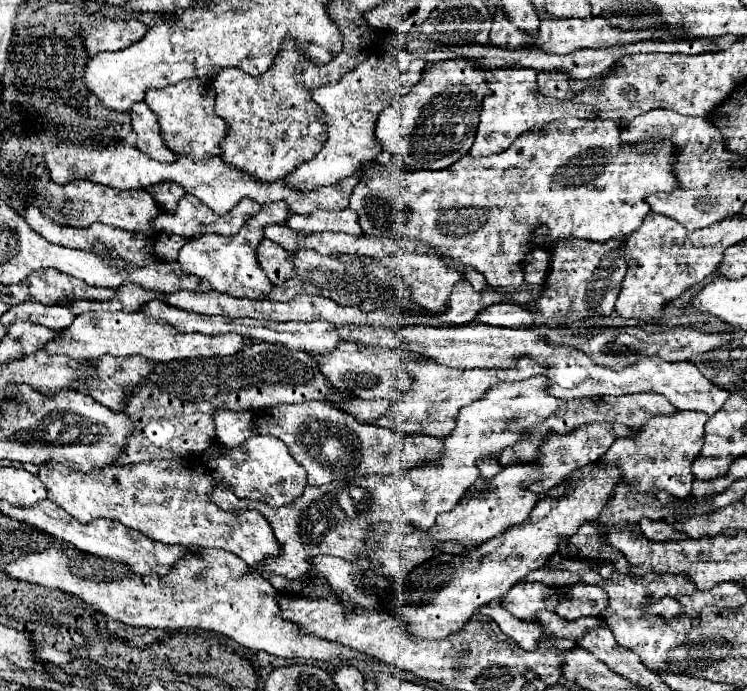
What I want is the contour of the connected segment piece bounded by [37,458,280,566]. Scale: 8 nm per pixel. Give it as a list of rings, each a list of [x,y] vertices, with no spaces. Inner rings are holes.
[[[198,458],[150,460],[128,466],[104,466],[90,472],[70,470],[54,462],[54,466],[42,464],[37,477],[48,490],[48,500],[82,524],[98,518],[116,520],[164,544],[224,548],[240,556],[248,566],[280,554],[270,524],[256,510],[230,514],[210,502],[206,494],[212,488],[212,476]]]

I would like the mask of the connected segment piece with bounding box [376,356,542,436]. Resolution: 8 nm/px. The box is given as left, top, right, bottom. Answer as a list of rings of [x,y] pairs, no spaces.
[[[518,356],[514,358],[514,368],[472,368],[472,370],[462,370],[462,368],[448,368],[436,362],[426,362],[426,364],[410,364],[408,366],[410,376],[414,378],[414,386],[408,394],[402,394],[398,402],[392,402],[390,410],[386,416],[382,416],[376,426],[384,426],[384,428],[392,428],[398,434],[430,434],[430,436],[442,436],[446,434],[446,430],[450,430],[450,422],[454,422],[454,414],[462,408],[468,406],[474,400],[480,400],[486,396],[486,392],[498,384],[498,382],[520,382],[526,380],[530,374],[538,374],[542,372],[540,366],[530,358],[530,356]]]

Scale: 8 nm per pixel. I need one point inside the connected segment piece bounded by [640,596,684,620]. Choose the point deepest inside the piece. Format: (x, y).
(666, 608)

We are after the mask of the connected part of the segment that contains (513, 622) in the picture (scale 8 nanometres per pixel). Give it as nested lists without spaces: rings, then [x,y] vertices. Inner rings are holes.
[[[502,604],[496,606],[484,606],[482,614],[488,614],[496,620],[502,632],[506,632],[512,640],[516,640],[526,650],[538,650],[540,642],[546,638],[542,626],[532,622],[522,622],[520,618],[514,618]]]

